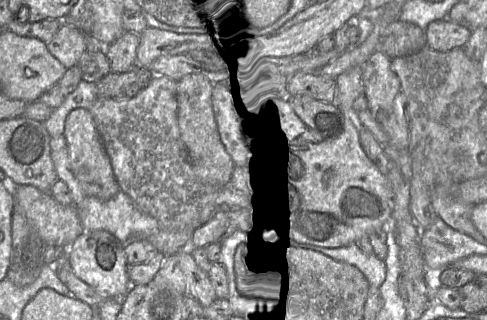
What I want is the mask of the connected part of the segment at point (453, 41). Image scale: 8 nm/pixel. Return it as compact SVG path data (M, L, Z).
M447 19L432 22L425 29L426 47L436 52L463 48L471 36L471 31L465 24Z

